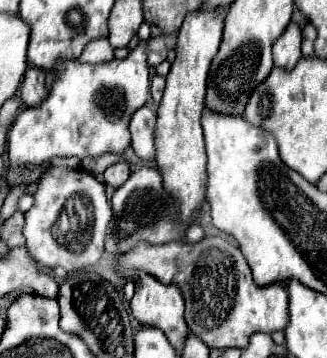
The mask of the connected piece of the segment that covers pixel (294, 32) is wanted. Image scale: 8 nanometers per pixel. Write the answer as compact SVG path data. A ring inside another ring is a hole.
M291 23L273 45L273 61L275 67L291 71L299 61L299 57L301 57L301 29L297 23Z

